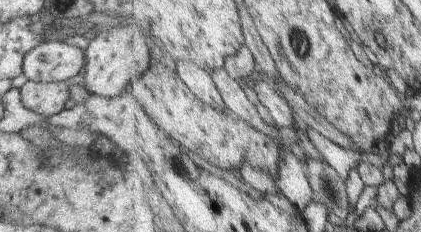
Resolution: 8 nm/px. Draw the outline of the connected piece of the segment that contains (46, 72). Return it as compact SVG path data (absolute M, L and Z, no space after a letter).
M63 41L40 43L22 59L22 74L27 81L53 83L66 81L83 66L84 52Z

